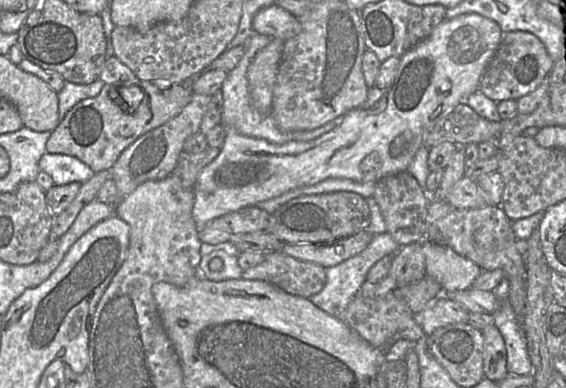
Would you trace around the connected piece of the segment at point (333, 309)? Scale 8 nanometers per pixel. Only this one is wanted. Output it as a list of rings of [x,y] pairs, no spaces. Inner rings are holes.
[[[388,233],[375,234],[368,246],[359,254],[339,263],[325,268],[326,284],[323,289],[308,299],[329,315],[342,318],[350,301],[358,294],[360,287],[366,281],[370,268],[386,255],[394,255],[401,246]]]

